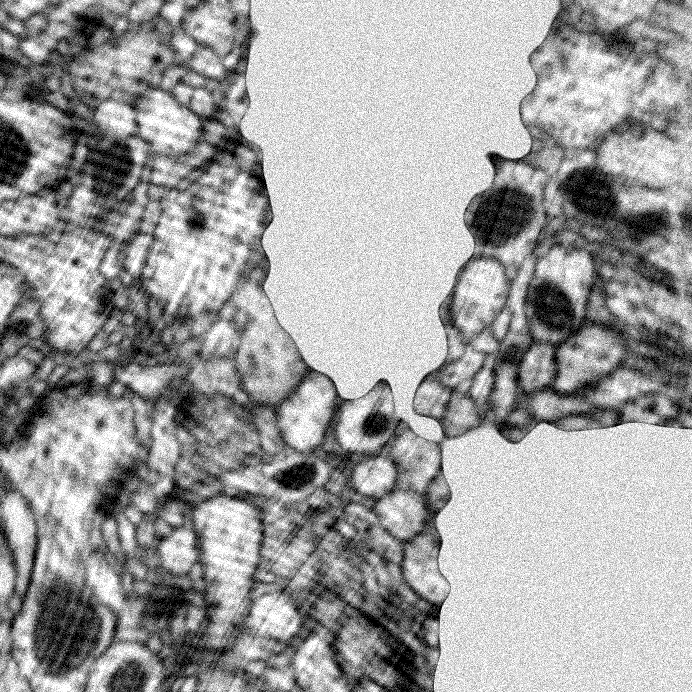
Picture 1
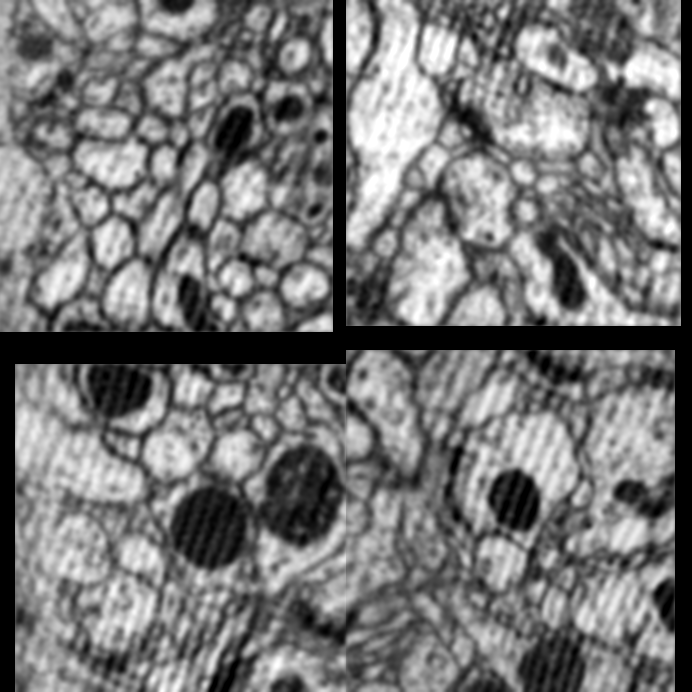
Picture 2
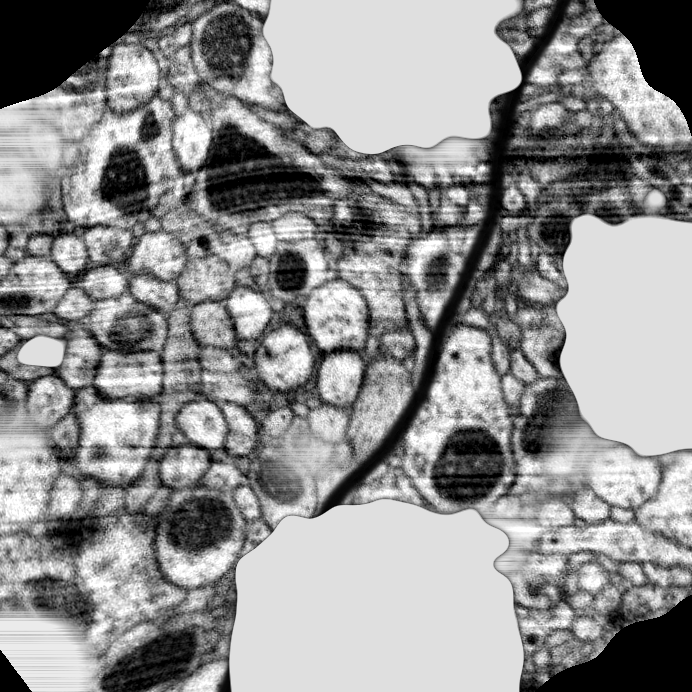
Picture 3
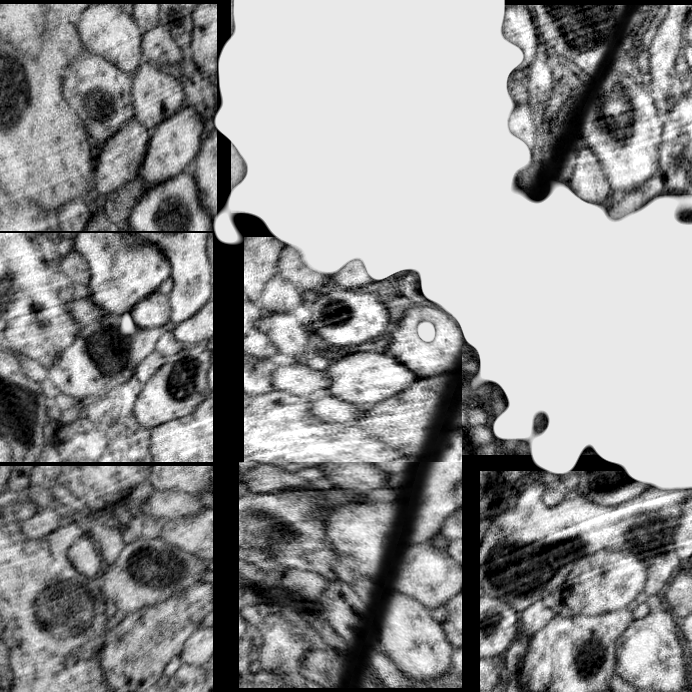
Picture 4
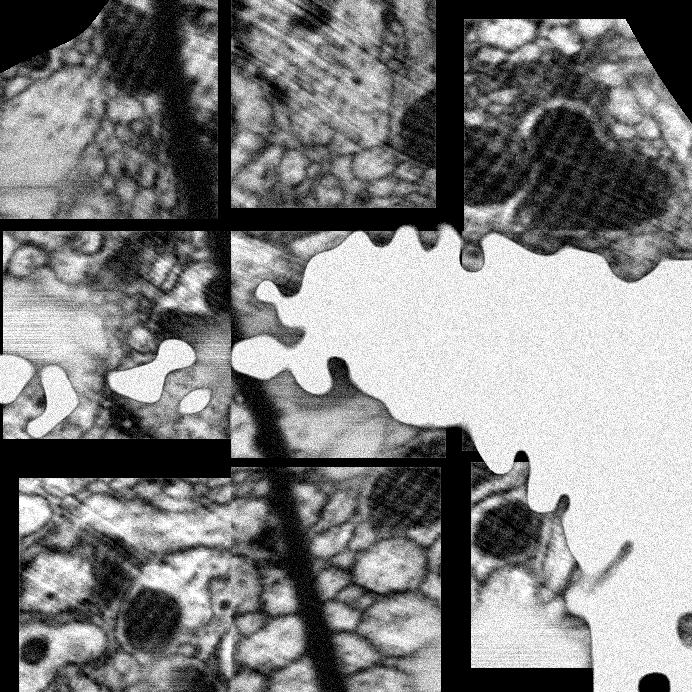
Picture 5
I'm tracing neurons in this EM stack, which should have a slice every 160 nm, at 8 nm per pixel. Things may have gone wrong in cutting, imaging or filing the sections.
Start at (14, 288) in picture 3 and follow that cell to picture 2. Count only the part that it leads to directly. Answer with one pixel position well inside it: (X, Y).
(170, 214)

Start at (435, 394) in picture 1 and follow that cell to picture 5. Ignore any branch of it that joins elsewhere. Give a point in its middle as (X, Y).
(340, 507)

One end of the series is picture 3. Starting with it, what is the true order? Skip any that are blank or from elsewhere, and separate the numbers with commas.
3, 4, 1, 2, 5

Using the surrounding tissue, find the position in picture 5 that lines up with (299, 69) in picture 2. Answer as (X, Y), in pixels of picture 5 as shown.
(109, 645)

